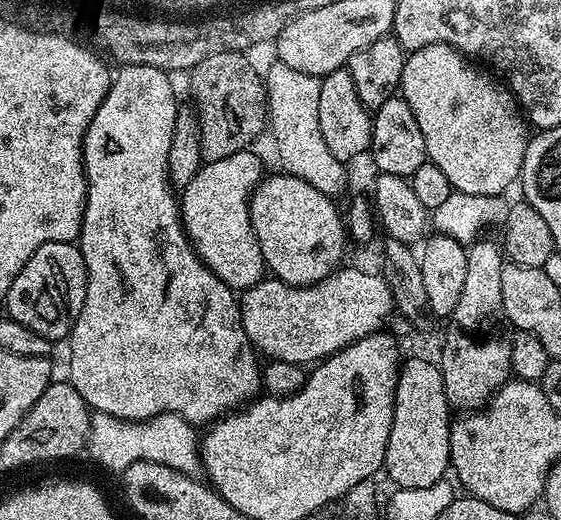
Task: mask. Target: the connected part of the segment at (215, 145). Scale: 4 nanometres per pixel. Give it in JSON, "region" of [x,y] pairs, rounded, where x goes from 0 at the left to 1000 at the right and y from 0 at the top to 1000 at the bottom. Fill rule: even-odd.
{"region":[[[426,98],[383,102],[357,117],[335,140],[339,152],[339,183],[344,204],[353,215],[353,235],[360,240],[360,302],[365,312],[392,310],[399,302],[414,302],[414,294],[428,294],[447,281],[446,273],[465,252],[478,244],[478,208],[474,204],[474,162],[463,137],[446,123],[444,104]]]}

